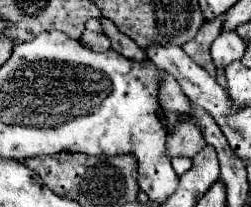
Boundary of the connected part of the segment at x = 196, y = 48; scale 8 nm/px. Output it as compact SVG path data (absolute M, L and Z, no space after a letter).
M217 16L211 22L205 22L203 28L197 32L197 36L193 40L189 40L183 50L187 52L187 56L191 56L191 60L195 60L201 68L205 68L211 76L217 76L217 68L211 60L211 44L213 40L221 34L221 26L225 22L225 16Z

